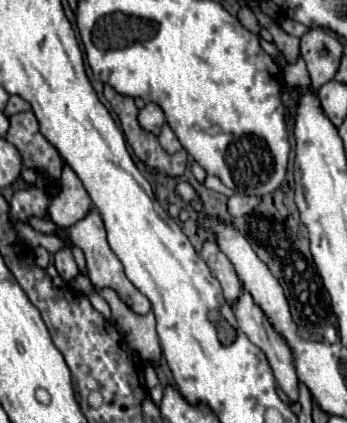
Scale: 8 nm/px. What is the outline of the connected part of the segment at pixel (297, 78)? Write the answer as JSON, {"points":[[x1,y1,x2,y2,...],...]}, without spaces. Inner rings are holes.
{"points":[[301,56,294,64,288,64,288,66,286,66,284,78,286,78,286,84,288,84,290,88,308,87,311,84,306,64]]}

